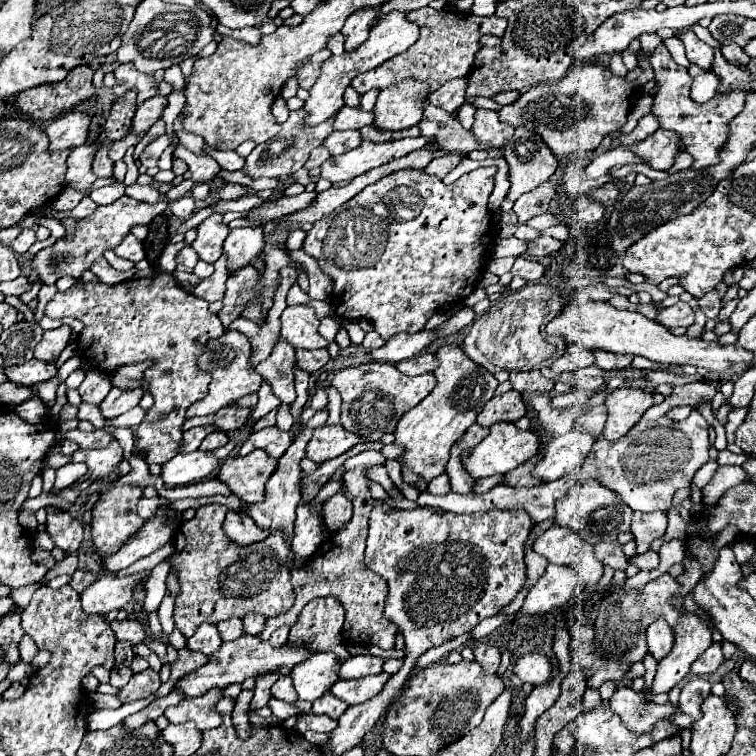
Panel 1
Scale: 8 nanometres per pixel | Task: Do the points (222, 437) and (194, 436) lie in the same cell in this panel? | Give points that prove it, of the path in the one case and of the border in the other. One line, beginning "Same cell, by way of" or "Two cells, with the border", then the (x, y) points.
Two cells, with the border (199, 449), (202, 440), (204, 440), (204, 438), (210, 432), (215, 432), (218, 430)

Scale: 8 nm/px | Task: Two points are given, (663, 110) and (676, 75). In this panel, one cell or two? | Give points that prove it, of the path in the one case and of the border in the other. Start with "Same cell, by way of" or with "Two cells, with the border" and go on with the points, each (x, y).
Same cell, by way of (665, 93)

